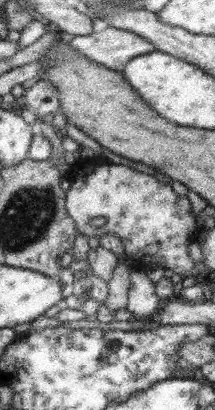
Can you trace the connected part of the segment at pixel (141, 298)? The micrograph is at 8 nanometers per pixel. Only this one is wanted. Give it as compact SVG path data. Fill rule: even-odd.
M132 270L129 275L129 293L127 310L139 318L149 318L158 314L163 307L157 288L147 272Z

